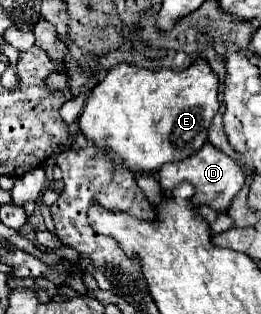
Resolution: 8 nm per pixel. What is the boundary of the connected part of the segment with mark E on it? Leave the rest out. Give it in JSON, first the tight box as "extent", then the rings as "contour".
{"extent":[78,58,218,172],"contour":[[[204,58],[194,60],[188,70],[182,72],[168,68],[148,70],[130,62],[122,62],[114,66],[106,78],[90,92],[78,124],[92,144],[110,146],[116,154],[120,154],[122,164],[132,172],[156,172],[166,162],[178,162],[202,148],[202,144],[208,140],[208,128],[218,108],[218,76]]]}

